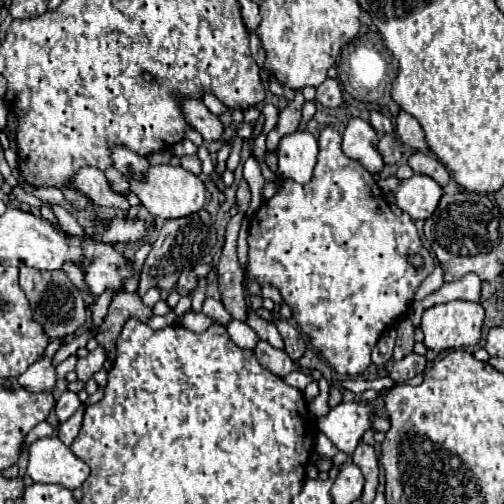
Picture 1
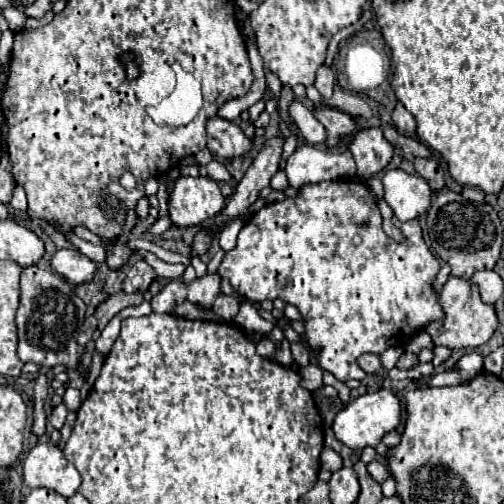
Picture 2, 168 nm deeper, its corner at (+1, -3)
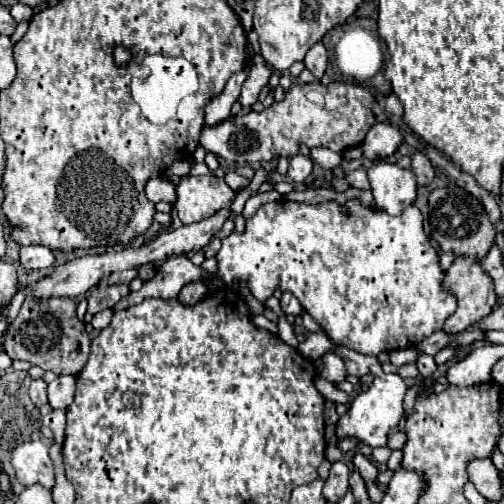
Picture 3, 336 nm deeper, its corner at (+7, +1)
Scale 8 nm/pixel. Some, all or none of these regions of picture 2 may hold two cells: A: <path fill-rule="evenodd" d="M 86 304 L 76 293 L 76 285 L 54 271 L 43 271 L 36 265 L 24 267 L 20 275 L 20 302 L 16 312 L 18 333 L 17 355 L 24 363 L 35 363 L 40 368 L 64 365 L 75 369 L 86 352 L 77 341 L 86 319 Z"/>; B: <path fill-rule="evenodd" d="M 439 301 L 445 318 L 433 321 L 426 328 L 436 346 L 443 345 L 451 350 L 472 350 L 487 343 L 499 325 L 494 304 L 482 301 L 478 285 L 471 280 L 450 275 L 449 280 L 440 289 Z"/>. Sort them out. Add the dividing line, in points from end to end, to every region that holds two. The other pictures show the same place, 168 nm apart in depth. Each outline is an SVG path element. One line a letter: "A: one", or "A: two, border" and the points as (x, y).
A: one
B: one

